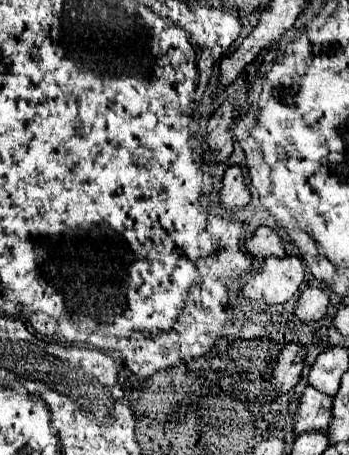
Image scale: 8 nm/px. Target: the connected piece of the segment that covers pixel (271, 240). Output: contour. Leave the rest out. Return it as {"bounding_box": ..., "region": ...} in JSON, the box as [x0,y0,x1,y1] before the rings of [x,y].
{"bounding_box":[245,225,285,259],"region":[[[261,225],[251,239],[245,243],[247,251],[251,257],[261,259],[261,257],[283,257],[285,255],[285,245],[283,239],[277,235],[275,229]]]}

